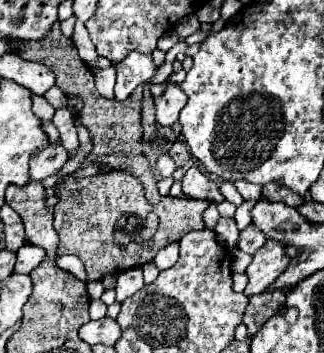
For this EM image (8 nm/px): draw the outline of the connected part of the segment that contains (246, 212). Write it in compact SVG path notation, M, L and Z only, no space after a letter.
M260 196L260 198L256 198L256 200L248 200L248 202L244 202L242 206L237 207L234 218L239 231L245 229L252 222L251 209L256 202L262 200L262 198L264 198L264 196Z

